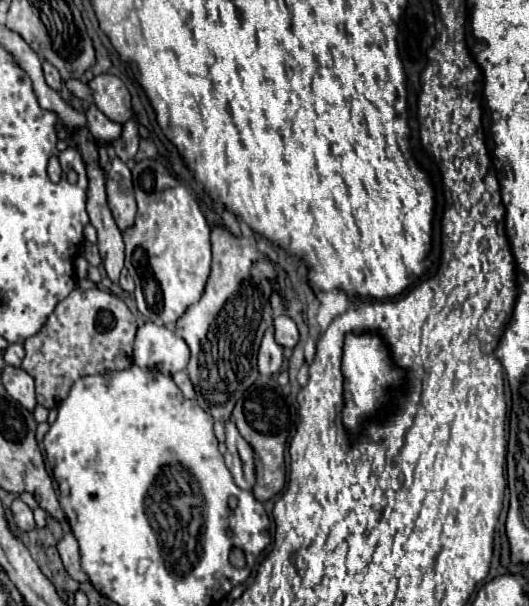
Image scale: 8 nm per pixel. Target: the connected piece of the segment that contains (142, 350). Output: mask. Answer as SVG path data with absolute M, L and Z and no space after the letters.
M144 323L138 327L134 341L134 363L138 367L156 369L166 375L186 369L190 359L190 349L182 337L164 325Z

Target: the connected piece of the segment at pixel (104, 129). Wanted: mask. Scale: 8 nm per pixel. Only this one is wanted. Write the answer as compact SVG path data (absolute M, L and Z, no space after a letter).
M96 105L88 107L86 117L88 117L90 135L100 143L112 143L122 133L122 125L110 121Z

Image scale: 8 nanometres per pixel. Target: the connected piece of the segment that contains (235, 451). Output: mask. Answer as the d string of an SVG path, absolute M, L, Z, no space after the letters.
M232 419L226 421L224 425L226 425L226 447L228 447L224 453L226 467L230 469L234 483L240 489L250 491L254 485L254 451L238 433L238 427L234 425Z

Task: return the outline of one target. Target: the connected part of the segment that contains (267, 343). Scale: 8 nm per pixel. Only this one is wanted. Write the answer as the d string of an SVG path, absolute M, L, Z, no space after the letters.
M274 329L264 333L260 351L258 351L258 371L262 375L274 375L280 371L284 359L284 347L274 341Z

